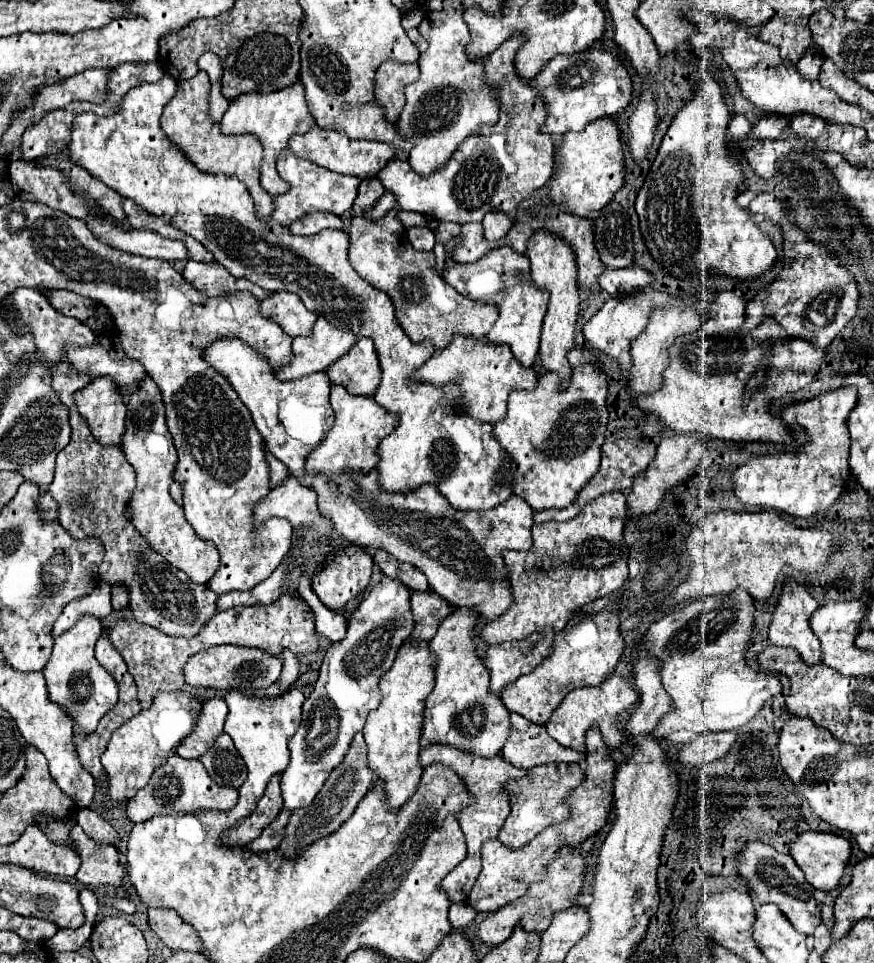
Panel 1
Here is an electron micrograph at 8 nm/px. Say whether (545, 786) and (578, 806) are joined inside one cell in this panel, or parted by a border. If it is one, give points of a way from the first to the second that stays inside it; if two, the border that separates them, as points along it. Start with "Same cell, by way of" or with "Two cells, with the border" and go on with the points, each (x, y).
Two cells, with the border (554, 824), (561, 823), (569, 818), (569, 809), (568, 805), (565, 804), (565, 798), (571, 793), (573, 788), (576, 788), (582, 782), (583, 777)

